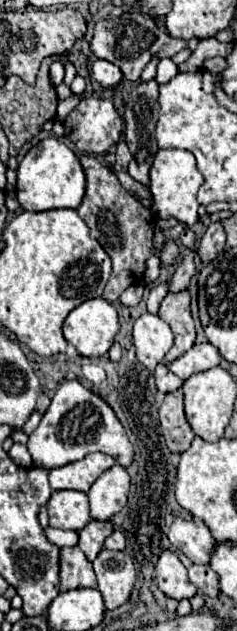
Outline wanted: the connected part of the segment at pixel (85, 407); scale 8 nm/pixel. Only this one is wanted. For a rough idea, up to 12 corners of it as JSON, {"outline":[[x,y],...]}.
{"outline":[[79,381],[57,389],[29,435],[33,465],[133,447],[113,409]]}

